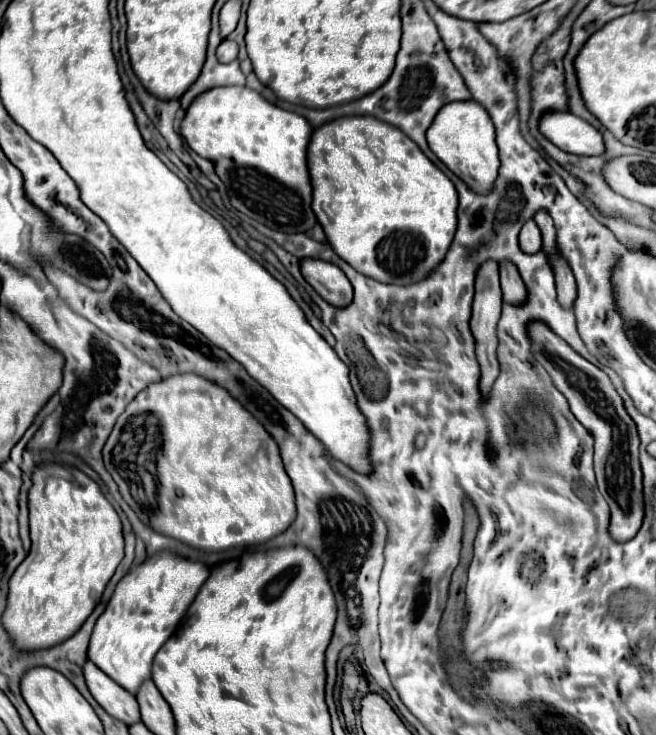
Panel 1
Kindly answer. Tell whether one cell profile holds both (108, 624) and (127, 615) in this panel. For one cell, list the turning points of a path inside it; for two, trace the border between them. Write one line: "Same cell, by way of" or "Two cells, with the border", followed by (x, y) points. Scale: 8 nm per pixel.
Same cell, by way of (119, 621)

